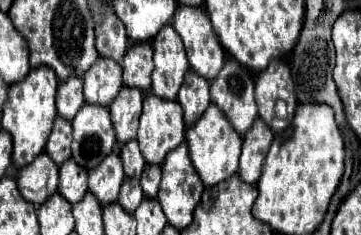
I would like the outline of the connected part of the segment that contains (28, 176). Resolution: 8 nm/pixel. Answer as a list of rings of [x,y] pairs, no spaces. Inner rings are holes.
[[[43,152],[39,154],[31,166],[19,170],[17,186],[23,198],[35,208],[39,208],[45,200],[49,200],[57,192],[57,164]]]

